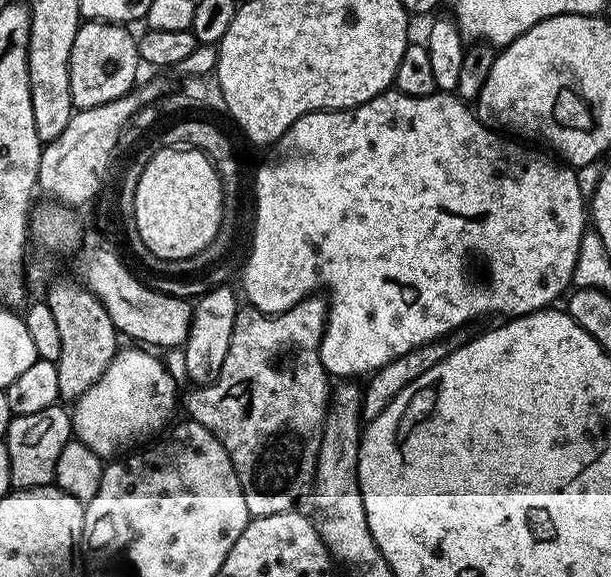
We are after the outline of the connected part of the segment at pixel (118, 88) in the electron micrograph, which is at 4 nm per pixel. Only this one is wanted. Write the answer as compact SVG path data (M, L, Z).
M86 20L78 25L76 42L72 42L72 58L70 59L70 85L75 109L104 106L104 102L112 102L135 87L134 79L138 76L140 61L138 42L135 33L132 34L130 31L129 27L121 24L105 24L103 20Z

